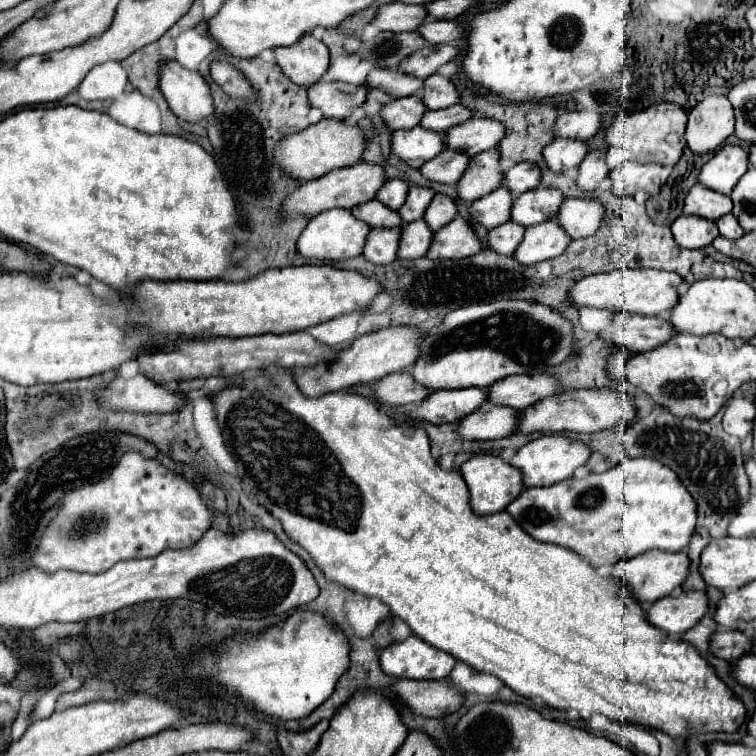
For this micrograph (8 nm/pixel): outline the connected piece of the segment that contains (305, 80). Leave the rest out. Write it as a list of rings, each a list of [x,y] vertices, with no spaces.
[[[305,34],[305,38],[301,38],[301,42],[295,46],[275,48],[275,56],[283,74],[291,82],[305,88],[319,82],[329,68],[327,46],[315,40],[311,34]]]

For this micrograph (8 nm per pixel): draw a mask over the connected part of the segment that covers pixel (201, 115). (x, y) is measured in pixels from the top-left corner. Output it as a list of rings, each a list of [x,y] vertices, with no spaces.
[[[167,62],[161,68],[159,86],[177,118],[199,124],[213,116],[211,90],[199,72],[187,70],[179,62]]]

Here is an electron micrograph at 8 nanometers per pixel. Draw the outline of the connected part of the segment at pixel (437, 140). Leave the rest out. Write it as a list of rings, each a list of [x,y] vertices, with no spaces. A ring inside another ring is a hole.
[[[417,126],[411,130],[395,130],[391,148],[393,154],[405,160],[409,166],[421,168],[427,160],[441,154],[447,148],[447,144],[443,134]]]

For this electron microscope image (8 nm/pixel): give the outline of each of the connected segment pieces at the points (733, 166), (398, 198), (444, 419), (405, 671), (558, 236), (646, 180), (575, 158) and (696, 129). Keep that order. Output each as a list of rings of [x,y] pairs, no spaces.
[[[741,144],[723,146],[699,172],[699,184],[717,190],[721,194],[731,194],[739,178],[749,170],[749,154]]]
[[[393,178],[393,180],[385,182],[385,186],[377,192],[375,198],[391,210],[399,210],[407,200],[407,192],[409,192],[409,184],[405,180]]]
[[[461,388],[461,390],[437,390],[425,398],[419,408],[411,412],[413,418],[427,420],[431,424],[449,424],[475,412],[487,400],[483,388]]]
[[[415,634],[403,642],[393,642],[381,652],[381,668],[395,678],[441,680],[451,674],[457,660],[443,650],[433,648]]]
[[[553,218],[537,226],[529,226],[525,230],[523,242],[519,244],[513,256],[517,256],[521,264],[537,264],[561,256],[569,242],[571,242],[569,234],[565,234],[561,224]]]
[[[623,162],[609,174],[609,178],[613,182],[611,190],[621,198],[629,198],[637,190],[657,194],[661,190],[661,186],[667,182],[669,174],[671,174],[669,166]]]
[[[555,138],[543,150],[543,158],[553,172],[565,172],[573,166],[579,166],[585,154],[589,152],[587,144],[573,138]]]
[[[707,96],[689,112],[687,146],[695,154],[713,152],[735,130],[735,112],[727,96]]]

